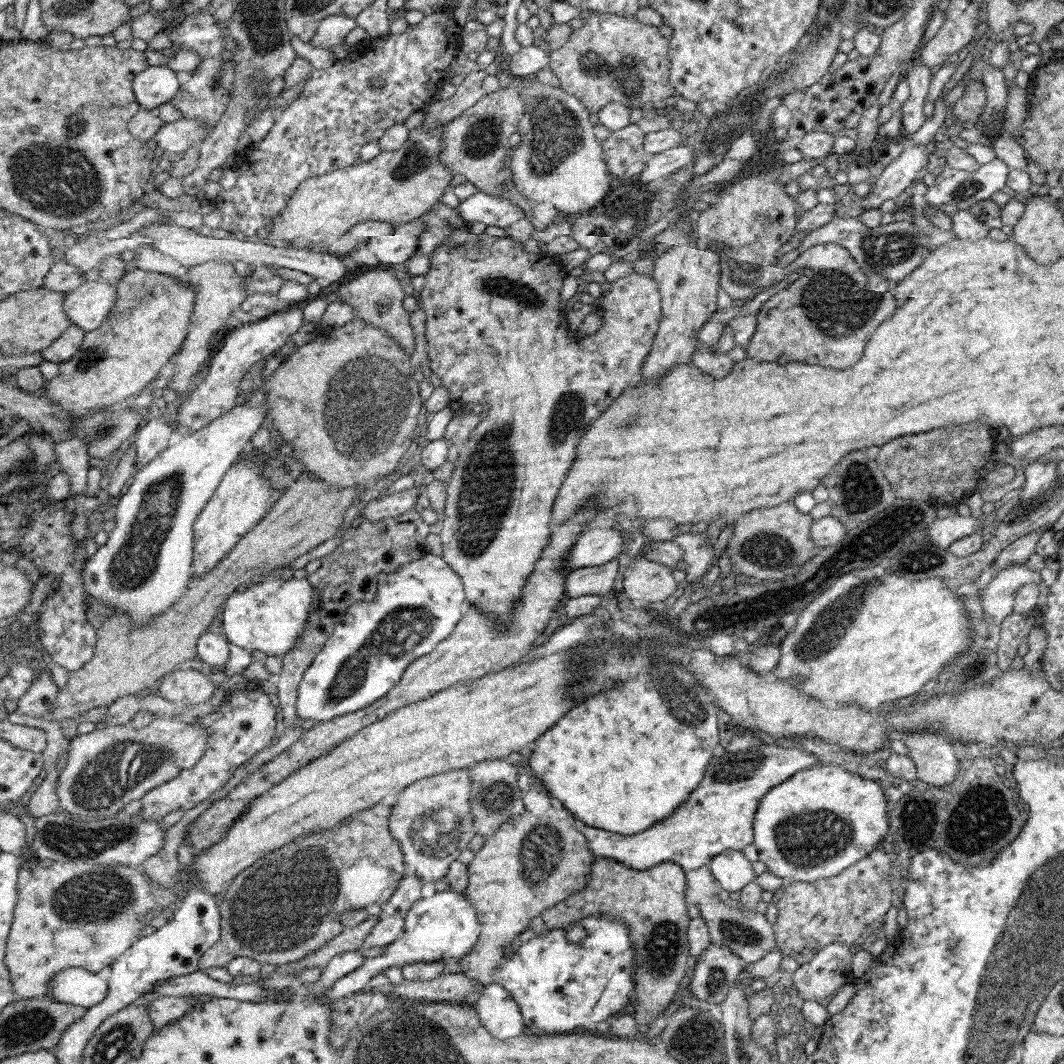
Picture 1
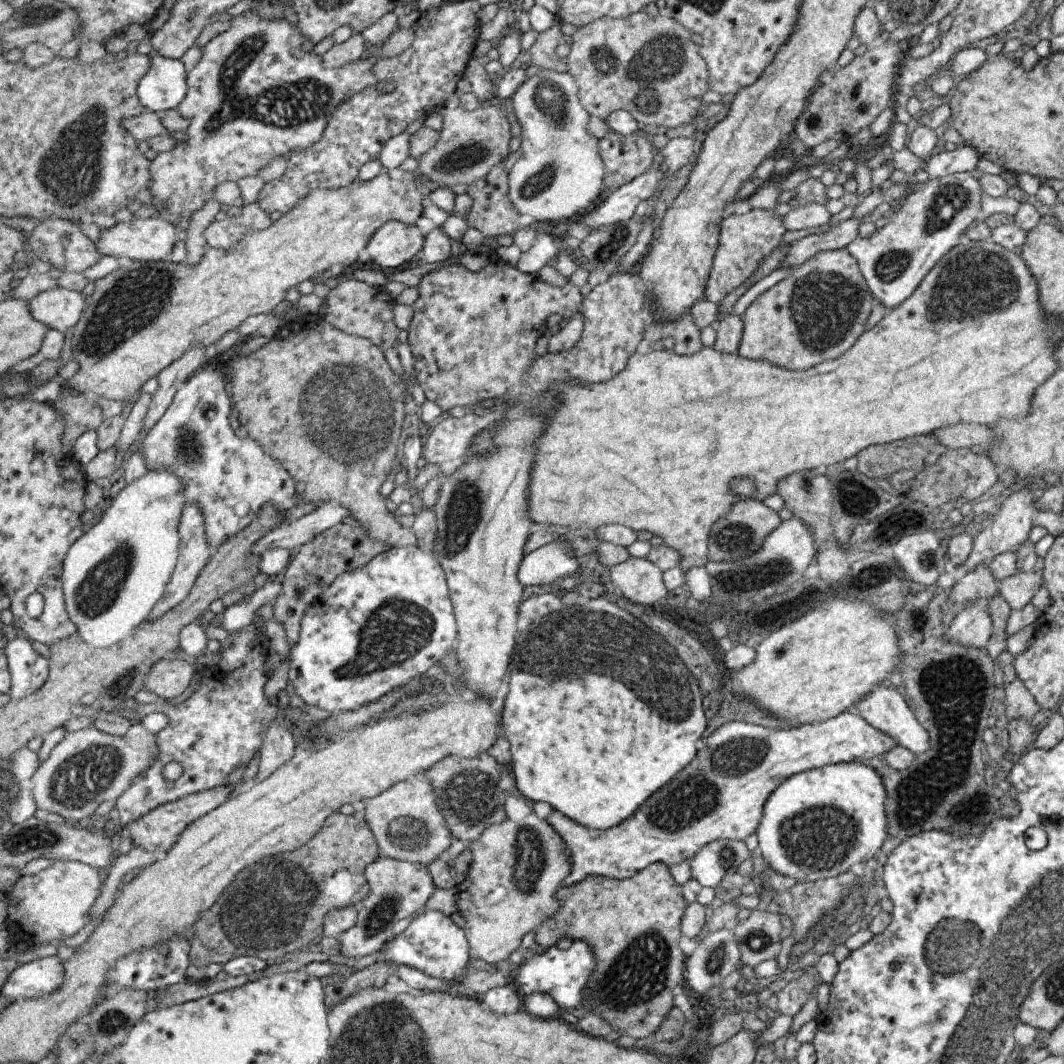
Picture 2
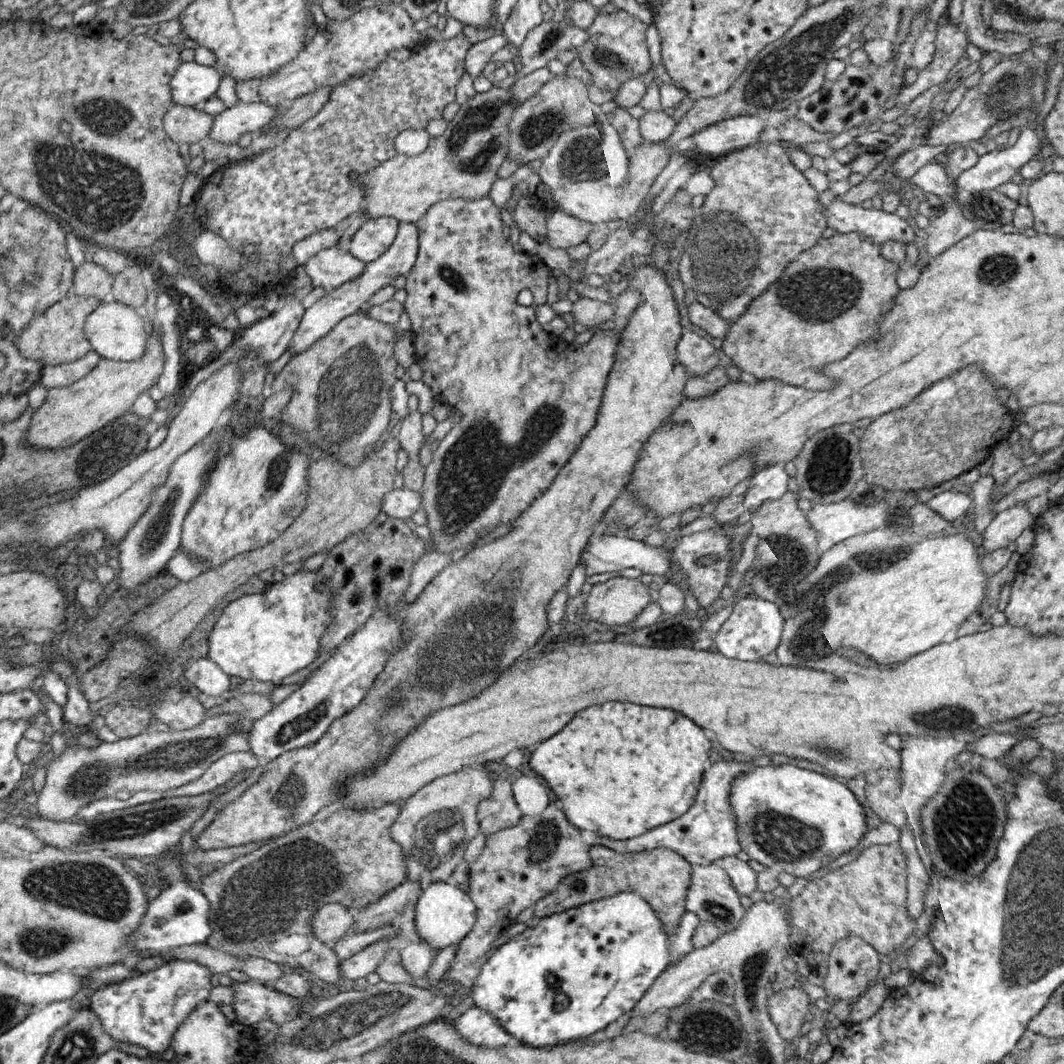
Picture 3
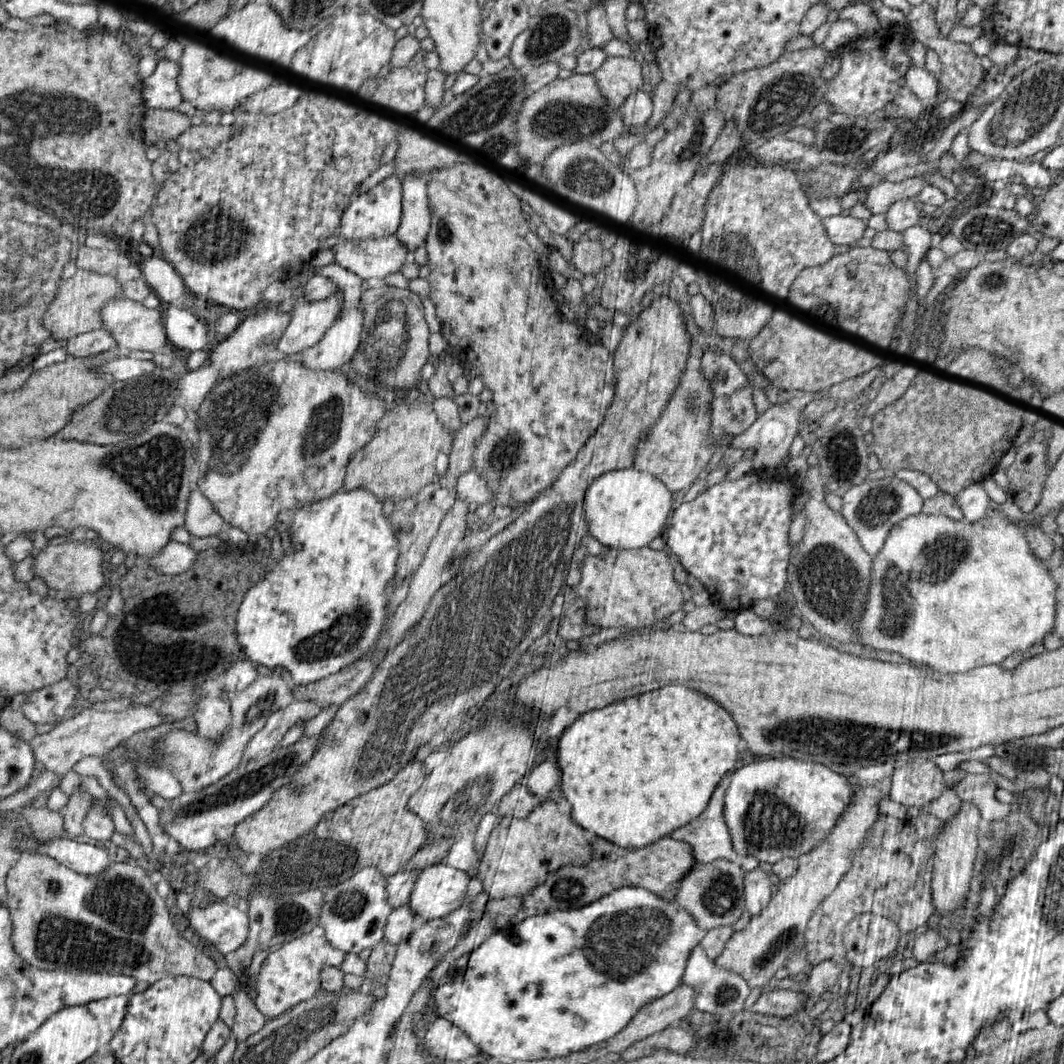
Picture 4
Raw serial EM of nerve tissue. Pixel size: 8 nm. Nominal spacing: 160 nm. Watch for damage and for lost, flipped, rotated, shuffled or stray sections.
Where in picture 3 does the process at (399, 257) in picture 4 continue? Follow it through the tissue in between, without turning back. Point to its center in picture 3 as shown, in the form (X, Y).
(334, 267)

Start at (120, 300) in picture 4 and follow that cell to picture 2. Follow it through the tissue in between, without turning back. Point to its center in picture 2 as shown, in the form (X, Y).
(60, 310)

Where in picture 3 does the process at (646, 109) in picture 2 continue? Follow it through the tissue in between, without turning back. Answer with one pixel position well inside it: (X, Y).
(615, 47)

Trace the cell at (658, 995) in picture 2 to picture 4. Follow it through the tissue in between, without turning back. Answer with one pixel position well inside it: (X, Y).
(658, 867)

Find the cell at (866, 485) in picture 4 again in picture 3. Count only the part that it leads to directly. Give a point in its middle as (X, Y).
(841, 520)

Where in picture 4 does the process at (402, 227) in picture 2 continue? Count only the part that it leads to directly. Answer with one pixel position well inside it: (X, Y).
(378, 215)

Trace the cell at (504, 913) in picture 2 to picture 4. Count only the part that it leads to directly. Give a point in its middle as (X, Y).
(521, 852)

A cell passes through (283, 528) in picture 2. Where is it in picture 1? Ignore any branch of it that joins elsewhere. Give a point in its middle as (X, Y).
(398, 504)

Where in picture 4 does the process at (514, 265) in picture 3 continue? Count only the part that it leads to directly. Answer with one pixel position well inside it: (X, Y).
(549, 381)

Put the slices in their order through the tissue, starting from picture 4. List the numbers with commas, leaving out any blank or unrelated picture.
4, 3, 1, 2

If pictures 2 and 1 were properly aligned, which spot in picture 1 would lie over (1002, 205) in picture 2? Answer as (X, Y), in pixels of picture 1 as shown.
(989, 204)

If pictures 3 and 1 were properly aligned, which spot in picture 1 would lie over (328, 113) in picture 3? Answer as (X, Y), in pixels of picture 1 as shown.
(287, 115)

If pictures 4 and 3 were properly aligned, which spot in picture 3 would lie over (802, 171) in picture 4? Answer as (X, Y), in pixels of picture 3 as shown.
(798, 142)

